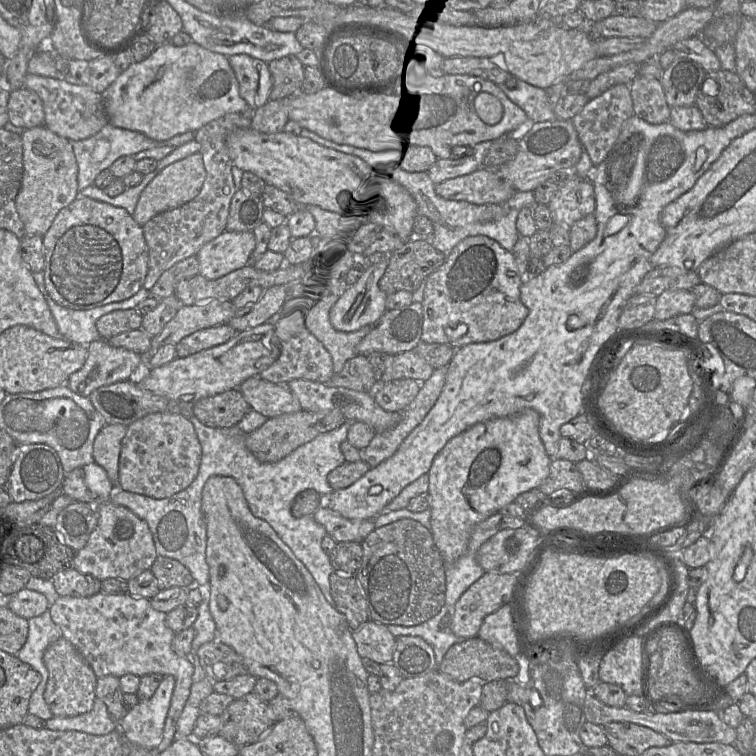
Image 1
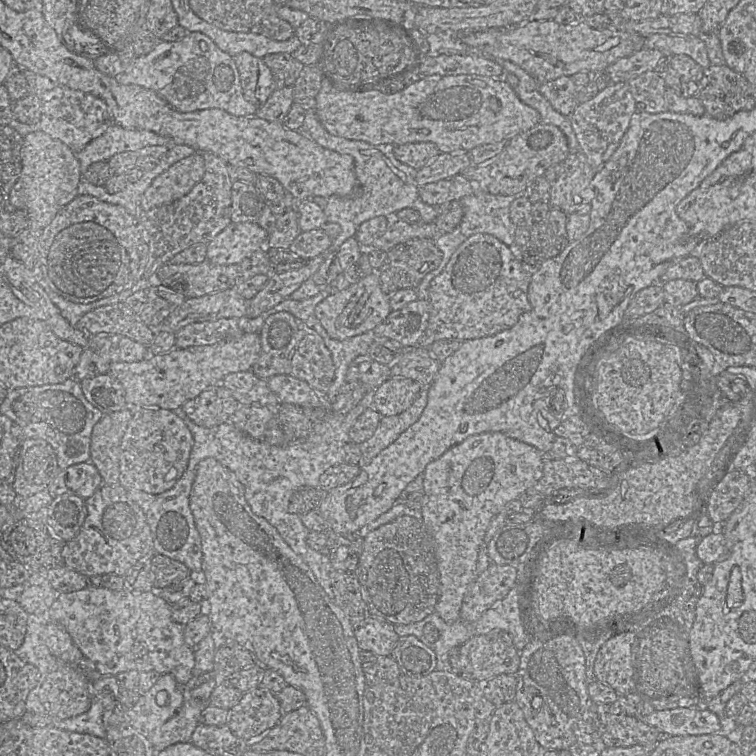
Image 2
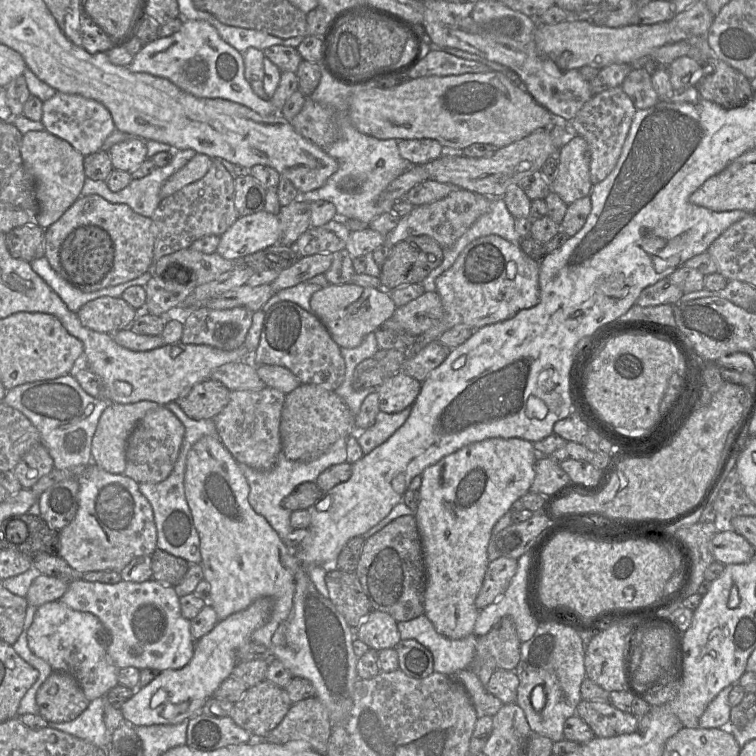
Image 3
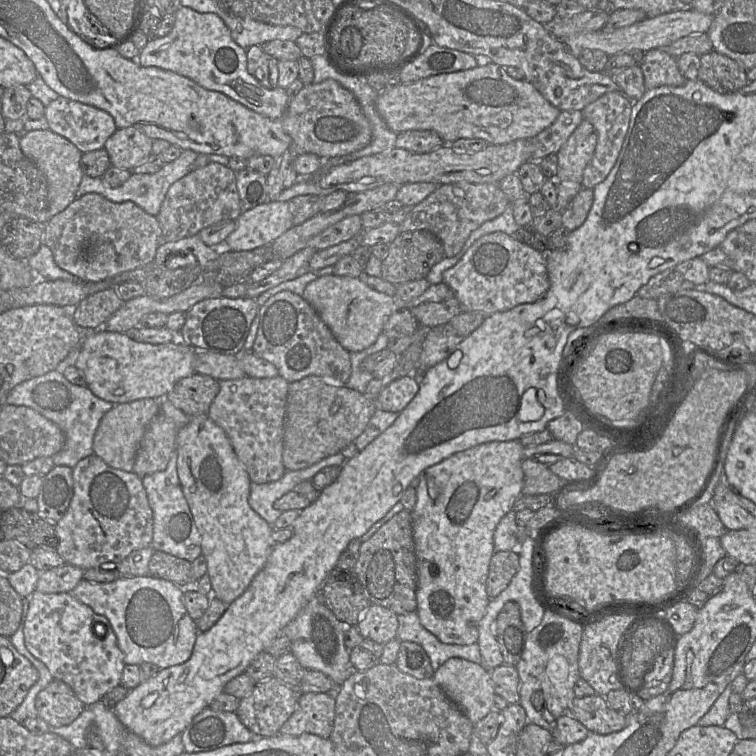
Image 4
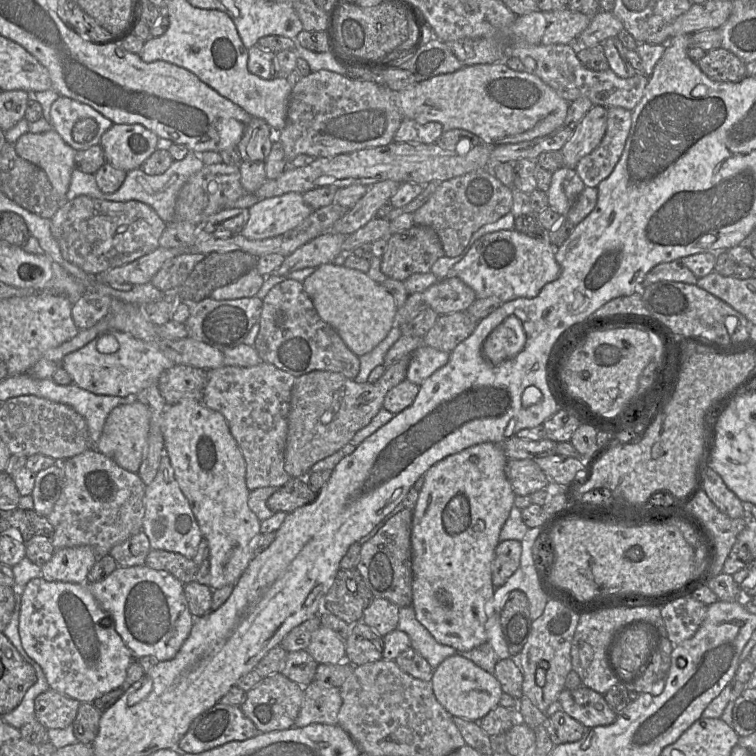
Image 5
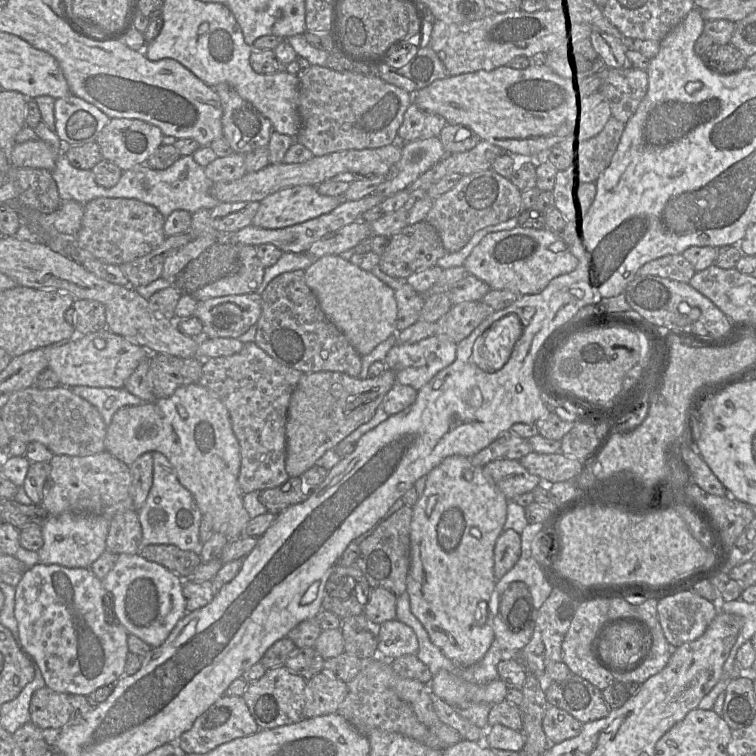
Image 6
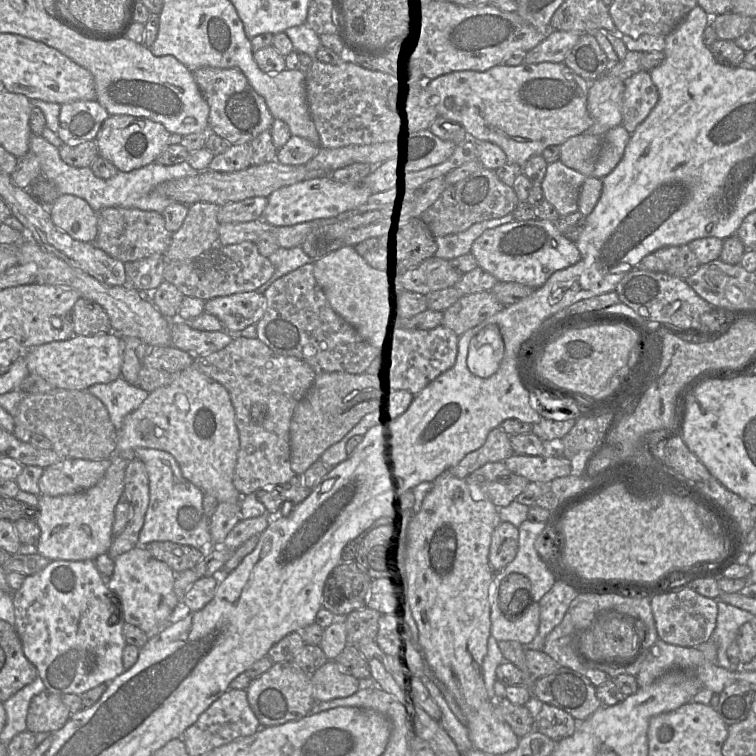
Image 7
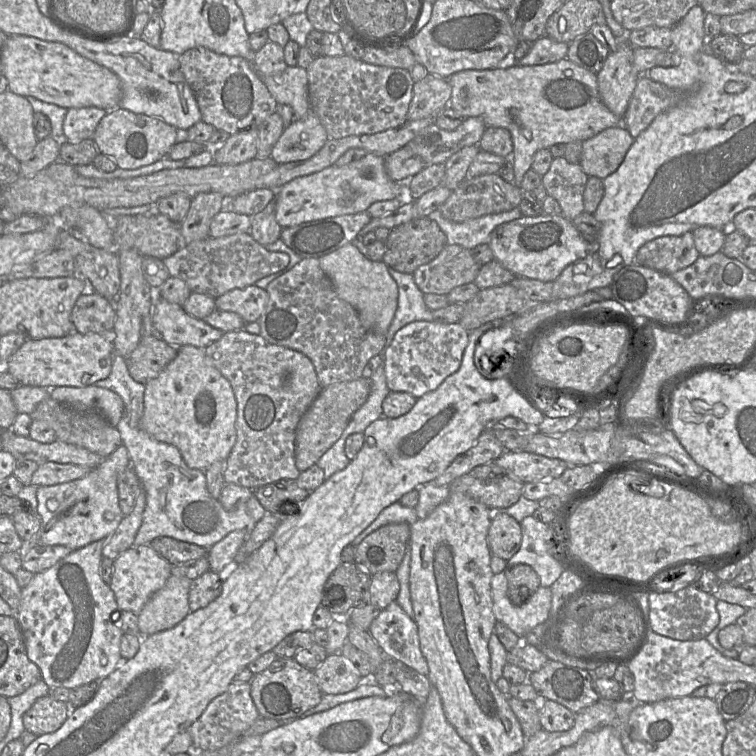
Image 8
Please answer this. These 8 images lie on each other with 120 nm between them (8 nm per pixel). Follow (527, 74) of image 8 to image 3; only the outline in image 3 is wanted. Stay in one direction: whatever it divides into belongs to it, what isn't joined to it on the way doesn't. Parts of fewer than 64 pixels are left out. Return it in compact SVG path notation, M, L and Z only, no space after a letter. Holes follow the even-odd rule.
M465 73L452 76L426 76L410 80L391 89L370 86L354 87L351 91L349 117L352 125L362 134L380 140L434 139L448 152L460 152L475 144L507 146L539 128L548 128L552 114L524 89L512 84L502 73Z

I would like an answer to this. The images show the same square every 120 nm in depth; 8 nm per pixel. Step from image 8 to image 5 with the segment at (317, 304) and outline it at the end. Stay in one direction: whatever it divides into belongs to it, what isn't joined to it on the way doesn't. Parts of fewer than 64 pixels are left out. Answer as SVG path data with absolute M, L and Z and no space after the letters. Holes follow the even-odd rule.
M286 279L269 290L263 299L260 330L254 348L263 362L299 377L314 370L337 372L353 380L360 362L339 334L318 315L311 299L297 280Z

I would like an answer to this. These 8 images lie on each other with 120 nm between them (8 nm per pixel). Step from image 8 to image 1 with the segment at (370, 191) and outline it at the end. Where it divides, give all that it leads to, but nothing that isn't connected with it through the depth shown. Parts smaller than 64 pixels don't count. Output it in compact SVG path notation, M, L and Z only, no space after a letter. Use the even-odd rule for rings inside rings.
M225 230L202 246L195 255L199 274L214 280L250 264L250 256L256 246L252 231Z

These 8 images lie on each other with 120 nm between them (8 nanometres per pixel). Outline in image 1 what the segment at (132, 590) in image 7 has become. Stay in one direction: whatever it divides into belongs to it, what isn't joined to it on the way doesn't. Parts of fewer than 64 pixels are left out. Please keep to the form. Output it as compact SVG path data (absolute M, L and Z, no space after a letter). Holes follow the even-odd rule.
M103 592L88 597L59 596L49 606L48 611L53 622L60 628L62 637L79 651L97 678L108 675L120 678L126 674L134 674L139 677L149 674L161 674L172 675L175 678L175 686L164 724L162 740L156 748L156 753L161 753L167 749L175 741L177 721L190 695L194 673L194 665L189 657L179 656L172 649L172 641L176 633L166 625L167 613L153 609L150 599L134 597L130 594L105 594Z

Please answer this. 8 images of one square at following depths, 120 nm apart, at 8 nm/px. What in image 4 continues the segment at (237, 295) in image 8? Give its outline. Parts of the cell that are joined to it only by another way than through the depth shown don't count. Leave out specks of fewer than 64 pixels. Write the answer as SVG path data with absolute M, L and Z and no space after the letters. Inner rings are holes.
M219 297L202 300L185 313L186 320L178 334L178 340L194 348L224 355L235 355L240 359L245 354L244 343L258 309L256 299L247 297Z

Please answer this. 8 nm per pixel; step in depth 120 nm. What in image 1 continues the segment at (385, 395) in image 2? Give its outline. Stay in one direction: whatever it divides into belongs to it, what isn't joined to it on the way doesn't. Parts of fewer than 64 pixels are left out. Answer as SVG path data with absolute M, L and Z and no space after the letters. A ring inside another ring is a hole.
M398 379L380 383L373 392L375 402L387 412L403 411L417 396L421 383Z

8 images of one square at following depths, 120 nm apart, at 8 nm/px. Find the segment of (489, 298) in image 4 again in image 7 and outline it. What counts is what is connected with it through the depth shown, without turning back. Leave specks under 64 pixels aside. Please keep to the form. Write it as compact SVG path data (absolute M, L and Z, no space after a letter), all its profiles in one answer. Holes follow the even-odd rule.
M549 220L516 221L486 230L472 245L470 252L478 266L499 282L515 282L533 289L540 288L550 276L570 267L581 259L576 246L563 236L556 224Z

